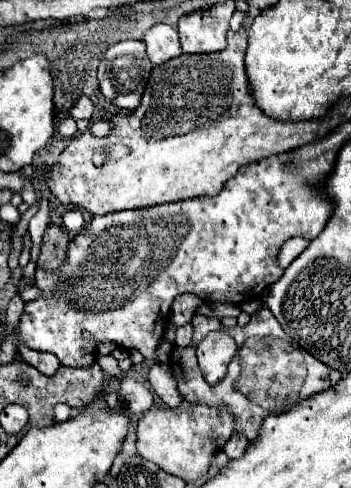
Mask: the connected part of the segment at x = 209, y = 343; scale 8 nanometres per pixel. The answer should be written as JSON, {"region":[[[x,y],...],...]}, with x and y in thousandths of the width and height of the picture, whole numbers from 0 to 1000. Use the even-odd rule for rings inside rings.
{"region":[[[641,678],[595,682],[561,707],[567,752],[595,789],[618,789],[641,773],[647,748],[670,723],[675,723],[675,703]]]}

